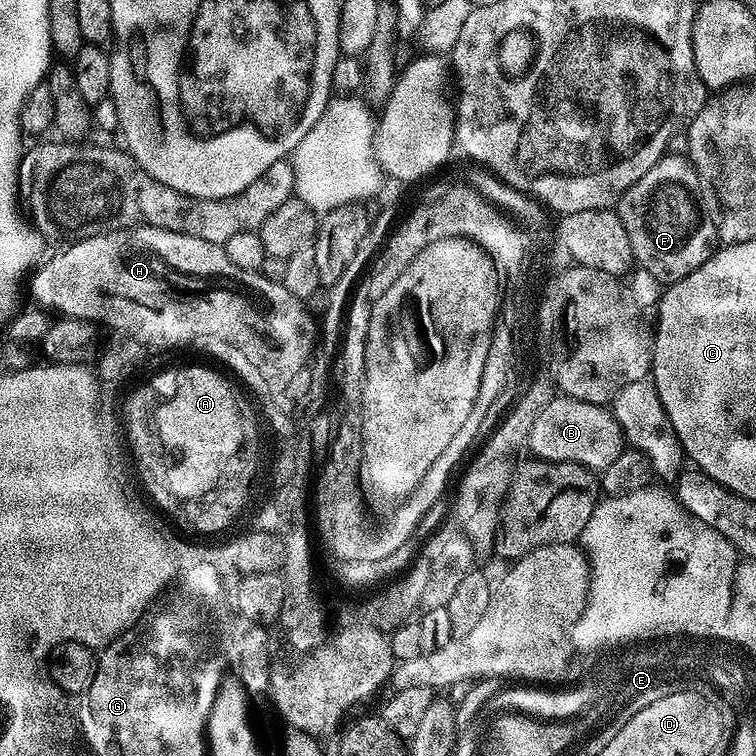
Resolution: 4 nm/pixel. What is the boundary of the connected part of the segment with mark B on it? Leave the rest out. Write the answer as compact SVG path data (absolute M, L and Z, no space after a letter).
M555 396L553 401L546 404L546 410L538 414L530 430L526 443L527 450L537 460L549 460L550 462L574 462L593 470L608 468L622 454L626 447L626 437L613 418L611 411L605 405L591 404L585 400L579 400L573 396Z

